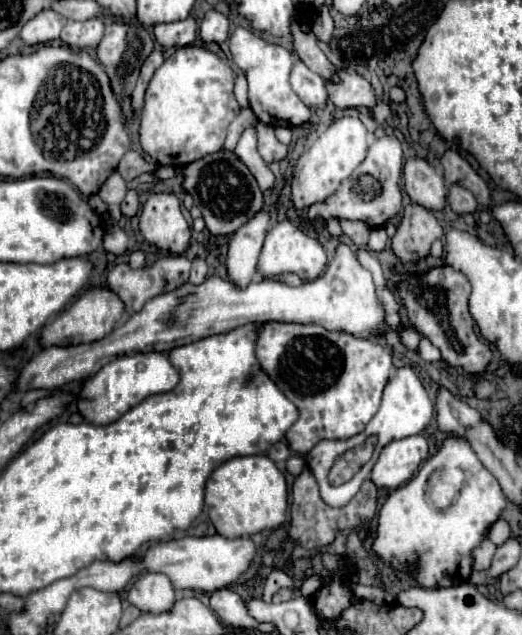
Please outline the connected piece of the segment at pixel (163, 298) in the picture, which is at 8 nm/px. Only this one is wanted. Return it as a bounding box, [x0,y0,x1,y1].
[17,244,389,390]

